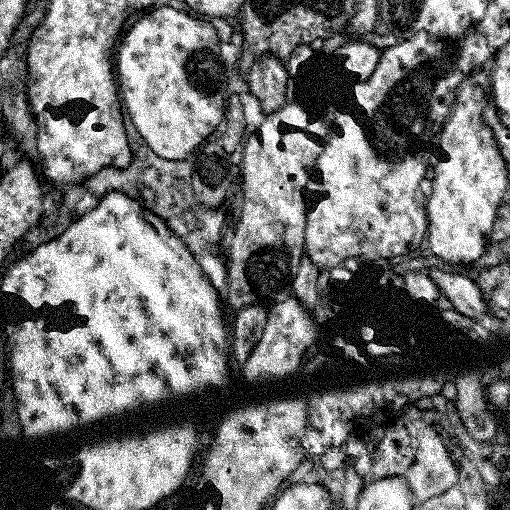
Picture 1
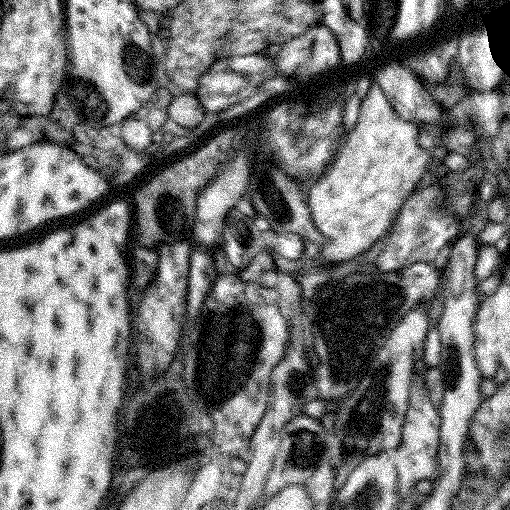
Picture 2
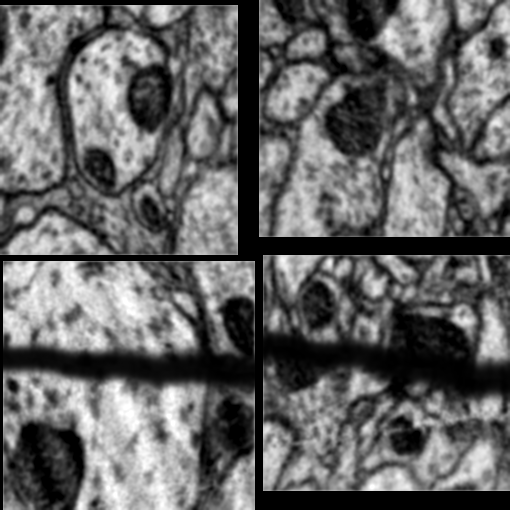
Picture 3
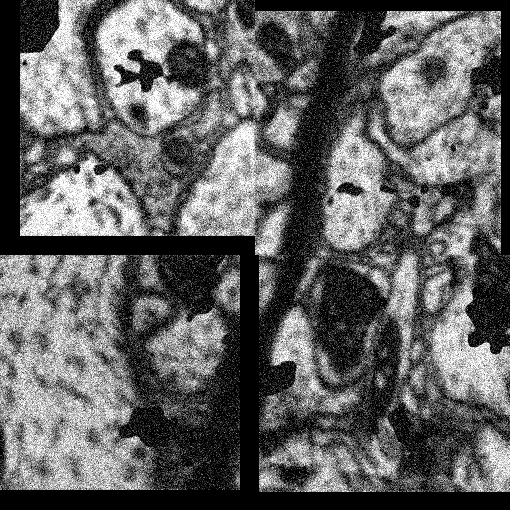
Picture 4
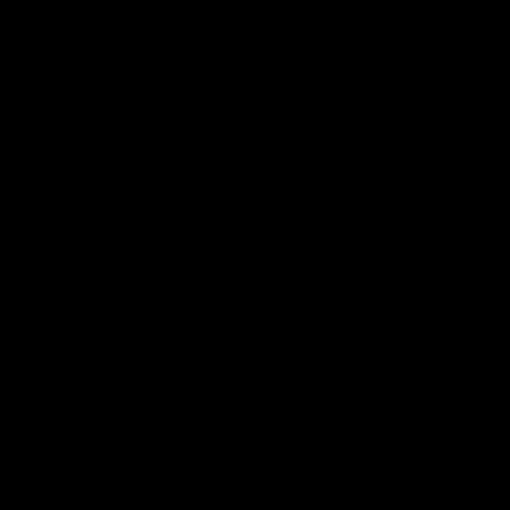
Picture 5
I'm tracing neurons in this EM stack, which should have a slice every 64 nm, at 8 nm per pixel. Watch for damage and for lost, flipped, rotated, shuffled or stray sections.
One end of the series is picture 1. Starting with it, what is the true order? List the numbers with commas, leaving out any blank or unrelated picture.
1, 4, 3, 2

